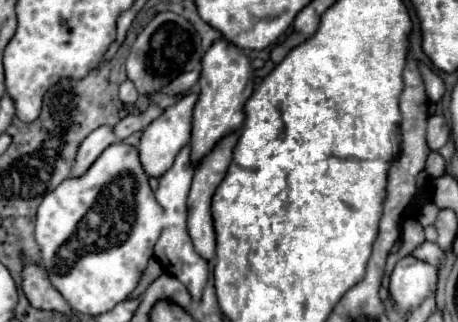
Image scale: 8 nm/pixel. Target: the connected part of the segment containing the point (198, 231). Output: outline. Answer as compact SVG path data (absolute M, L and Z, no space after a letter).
M230 134L230 136L222 138L222 140L218 142L218 146L198 164L198 168L196 168L196 172L194 172L194 182L192 182L190 196L188 196L188 234L190 234L190 238L192 238L194 250L196 250L202 258L206 258L206 260L212 260L212 258L214 258L214 250L216 250L216 234L214 234L210 204L212 204L214 190L218 188L218 184L220 184L222 178L226 176L226 170L228 170L228 164L230 164L230 154L232 154L232 148L234 148L236 140L238 140L236 134Z

